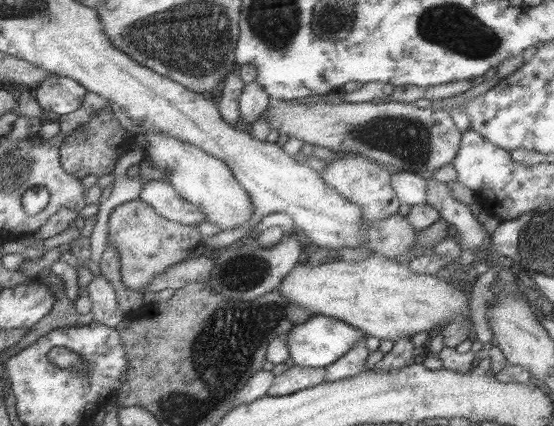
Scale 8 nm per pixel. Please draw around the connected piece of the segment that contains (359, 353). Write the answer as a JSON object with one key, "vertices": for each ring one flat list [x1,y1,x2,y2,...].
{"vertices":[[360,337,344,356,340,356,338,360,332,362,332,364,325,366,325,377,323,382,332,382,340,380,340,378,346,378,360,371,363,371,366,362,366,358,369,356,369,352,364,345,365,338]]}

